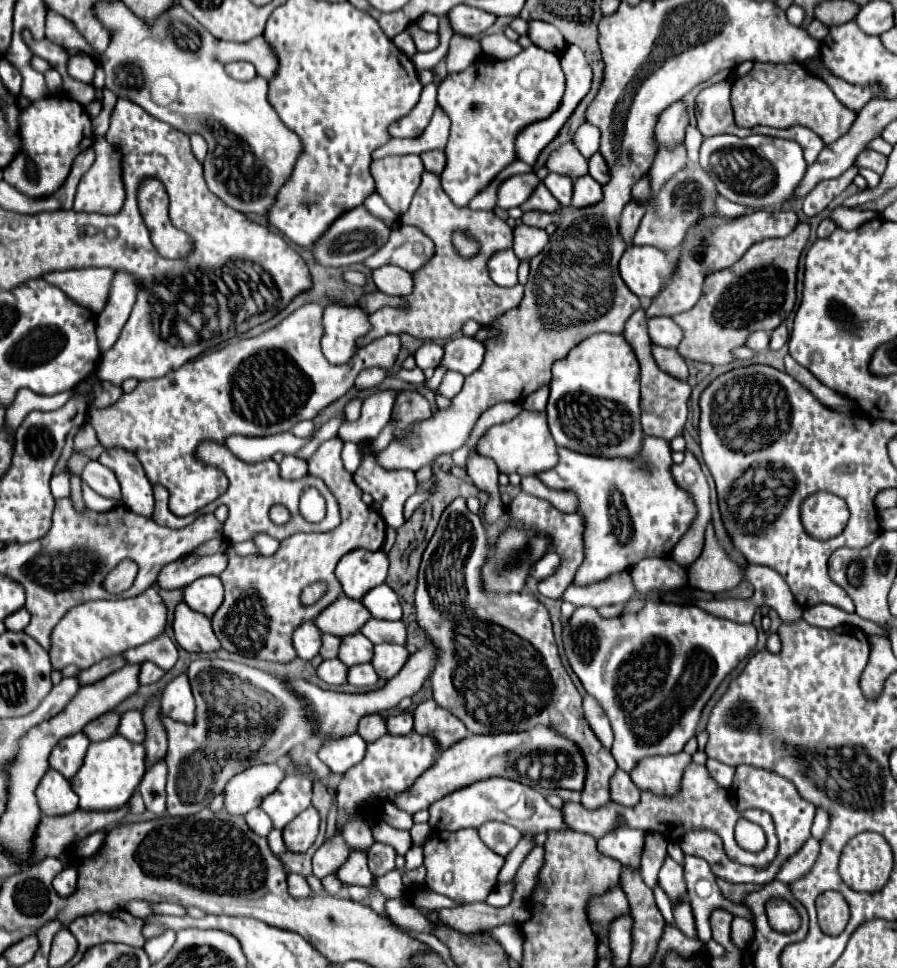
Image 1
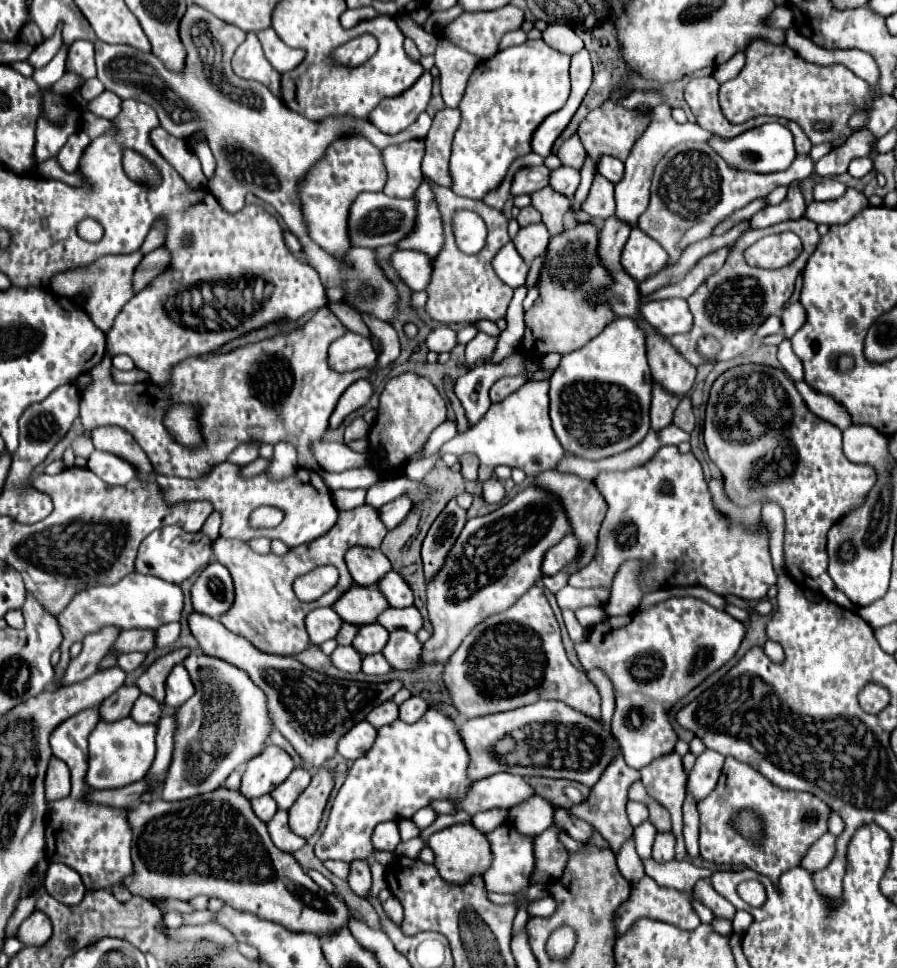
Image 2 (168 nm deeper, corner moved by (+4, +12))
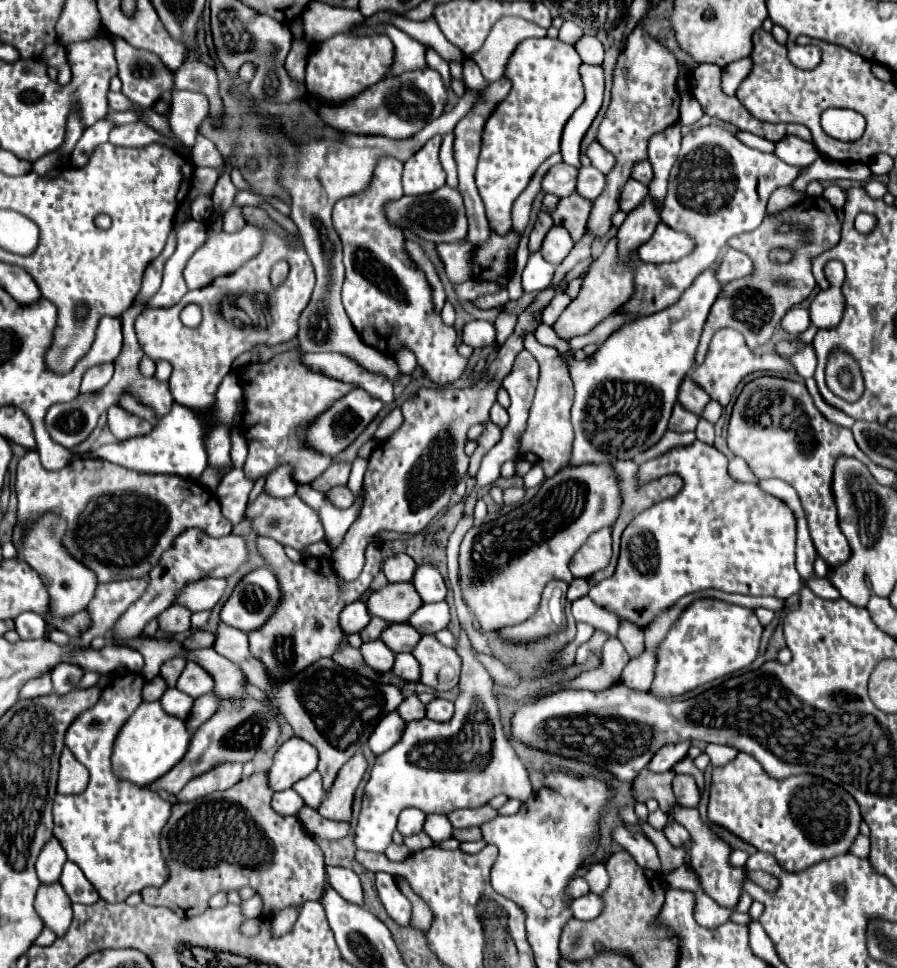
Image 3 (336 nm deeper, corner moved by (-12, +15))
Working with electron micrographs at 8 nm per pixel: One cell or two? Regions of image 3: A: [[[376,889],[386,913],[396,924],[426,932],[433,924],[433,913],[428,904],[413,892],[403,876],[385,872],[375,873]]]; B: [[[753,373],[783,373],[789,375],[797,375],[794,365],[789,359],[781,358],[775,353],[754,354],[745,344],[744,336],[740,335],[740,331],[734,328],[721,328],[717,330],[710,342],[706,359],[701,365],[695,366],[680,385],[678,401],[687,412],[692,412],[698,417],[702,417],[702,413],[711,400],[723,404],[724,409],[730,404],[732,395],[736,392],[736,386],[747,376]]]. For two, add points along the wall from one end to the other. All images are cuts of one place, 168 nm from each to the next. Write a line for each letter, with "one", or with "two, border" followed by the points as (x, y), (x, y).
A: two, border (395, 877), (399, 890), (411, 904), (410, 923), (413, 926)
B: two, border (689, 376), (700, 387), (711, 399)

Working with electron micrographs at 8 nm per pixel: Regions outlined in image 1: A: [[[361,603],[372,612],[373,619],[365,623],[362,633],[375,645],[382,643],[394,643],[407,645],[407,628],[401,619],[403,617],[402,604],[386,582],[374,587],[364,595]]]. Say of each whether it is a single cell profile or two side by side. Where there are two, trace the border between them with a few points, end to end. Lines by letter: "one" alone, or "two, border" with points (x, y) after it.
A: two, border (373, 618), (387, 620), (400, 620)

